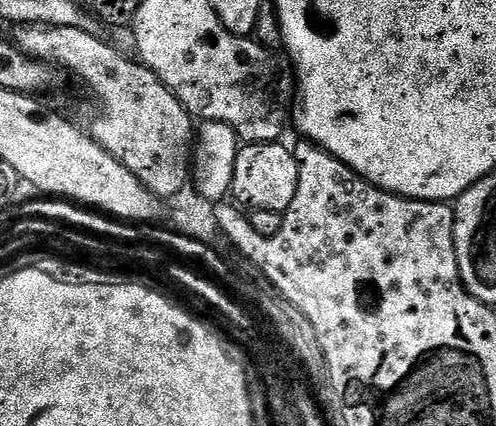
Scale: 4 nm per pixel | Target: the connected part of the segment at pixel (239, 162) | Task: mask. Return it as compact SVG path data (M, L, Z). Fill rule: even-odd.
M282 142L248 143L240 146L236 153L236 165L230 194L240 208L256 211L257 209L273 209L285 212L295 202L295 194L299 186L299 166L295 160L295 152L290 146L282 147Z

